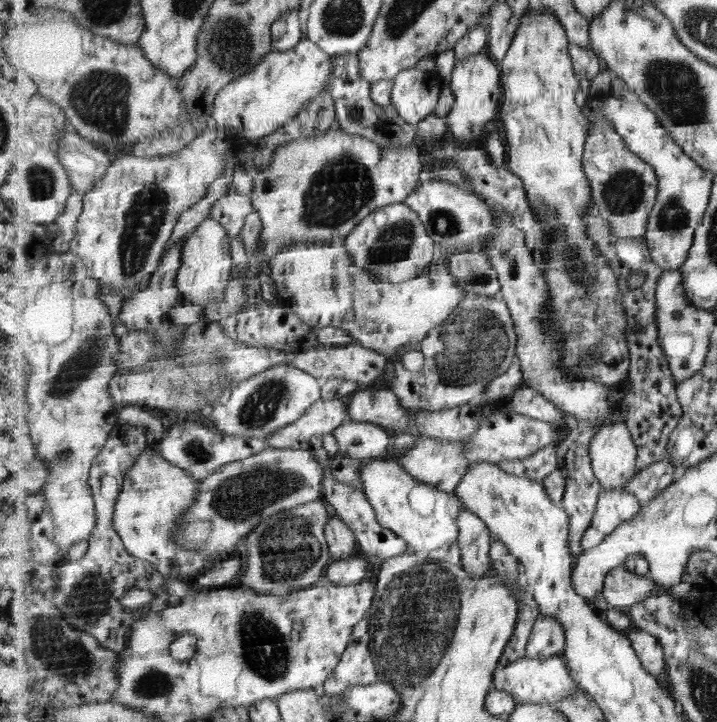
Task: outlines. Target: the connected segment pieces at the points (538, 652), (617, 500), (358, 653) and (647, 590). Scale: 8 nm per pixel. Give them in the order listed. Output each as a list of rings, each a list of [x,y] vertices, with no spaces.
[[[541,613],[534,624],[525,656],[532,659],[554,657],[565,649],[567,635],[561,621]]]
[[[625,488],[602,489],[595,518],[582,541],[584,549],[603,545],[621,524],[633,520],[642,510],[641,501]]]
[[[352,640],[343,653],[337,670],[325,681],[321,691],[327,696],[337,696],[349,687],[367,686],[377,682],[380,682],[378,669],[367,640]]]
[[[623,564],[607,575],[603,595],[608,605],[628,612],[635,604],[649,599],[655,587],[659,584],[653,579],[639,576]]]

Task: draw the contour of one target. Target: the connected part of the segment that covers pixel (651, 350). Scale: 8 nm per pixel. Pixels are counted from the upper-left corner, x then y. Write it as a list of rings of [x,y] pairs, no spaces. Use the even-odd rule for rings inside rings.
[[[591,200],[591,208],[585,212],[585,223],[587,223],[587,233],[589,239],[595,241],[597,249],[601,251],[601,256],[609,258],[610,266],[618,274],[620,281],[620,290],[624,297],[624,306],[626,306],[627,318],[630,320],[630,328],[627,337],[629,348],[631,351],[631,366],[628,375],[628,383],[631,383],[630,394],[620,402],[628,408],[625,424],[630,428],[630,432],[634,437],[635,444],[638,448],[637,468],[643,470],[660,460],[669,457],[669,438],[671,432],[677,428],[683,416],[682,405],[678,400],[677,382],[673,378],[669,360],[663,352],[660,344],[659,328],[657,318],[656,291],[659,278],[661,278],[664,269],[659,267],[652,260],[643,263],[641,270],[628,270],[623,266],[623,260],[619,258],[619,250],[617,250],[617,242],[619,237],[611,230],[611,223],[603,220],[596,213],[596,207]],[[638,273],[646,273],[647,284],[643,284],[638,288],[632,288],[630,277]]]

